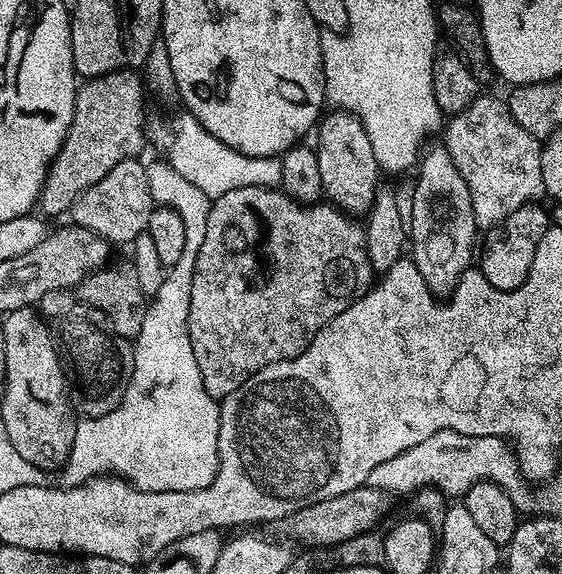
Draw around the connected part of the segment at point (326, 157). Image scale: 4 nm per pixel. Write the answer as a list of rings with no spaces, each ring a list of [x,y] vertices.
[[[331,111],[317,126],[319,145],[315,149],[317,168],[321,170],[321,183],[326,200],[338,205],[348,215],[366,214],[374,203],[376,190],[380,188],[381,170],[377,155],[373,155],[373,143],[365,135],[365,127],[352,113]]]

